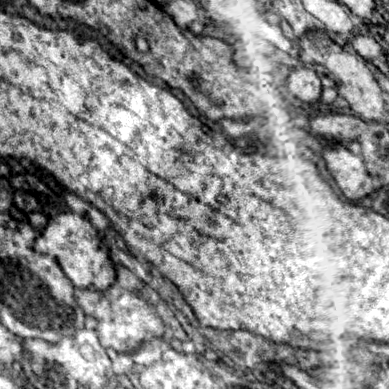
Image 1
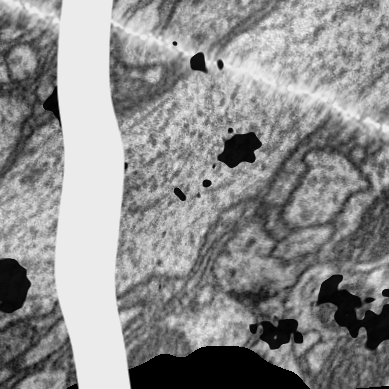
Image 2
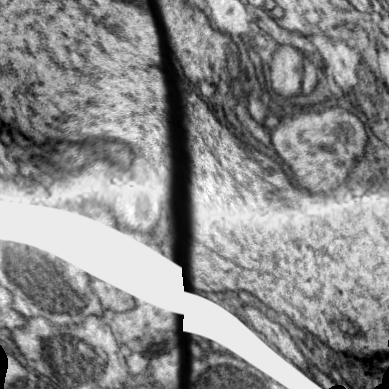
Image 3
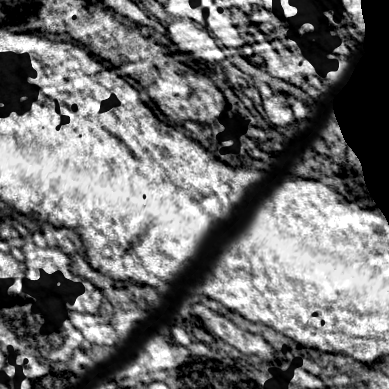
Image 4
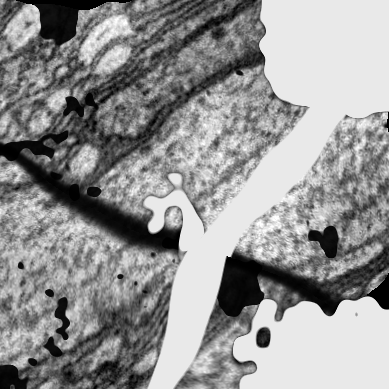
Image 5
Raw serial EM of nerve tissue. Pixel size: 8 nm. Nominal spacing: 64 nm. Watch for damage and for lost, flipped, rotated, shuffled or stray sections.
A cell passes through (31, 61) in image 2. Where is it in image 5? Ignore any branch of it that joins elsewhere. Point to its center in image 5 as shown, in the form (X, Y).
(40, 121)

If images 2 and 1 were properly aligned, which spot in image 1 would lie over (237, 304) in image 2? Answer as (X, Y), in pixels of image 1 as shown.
(153, 362)

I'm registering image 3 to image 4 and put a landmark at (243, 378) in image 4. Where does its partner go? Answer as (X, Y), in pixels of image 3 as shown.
(255, 382)

